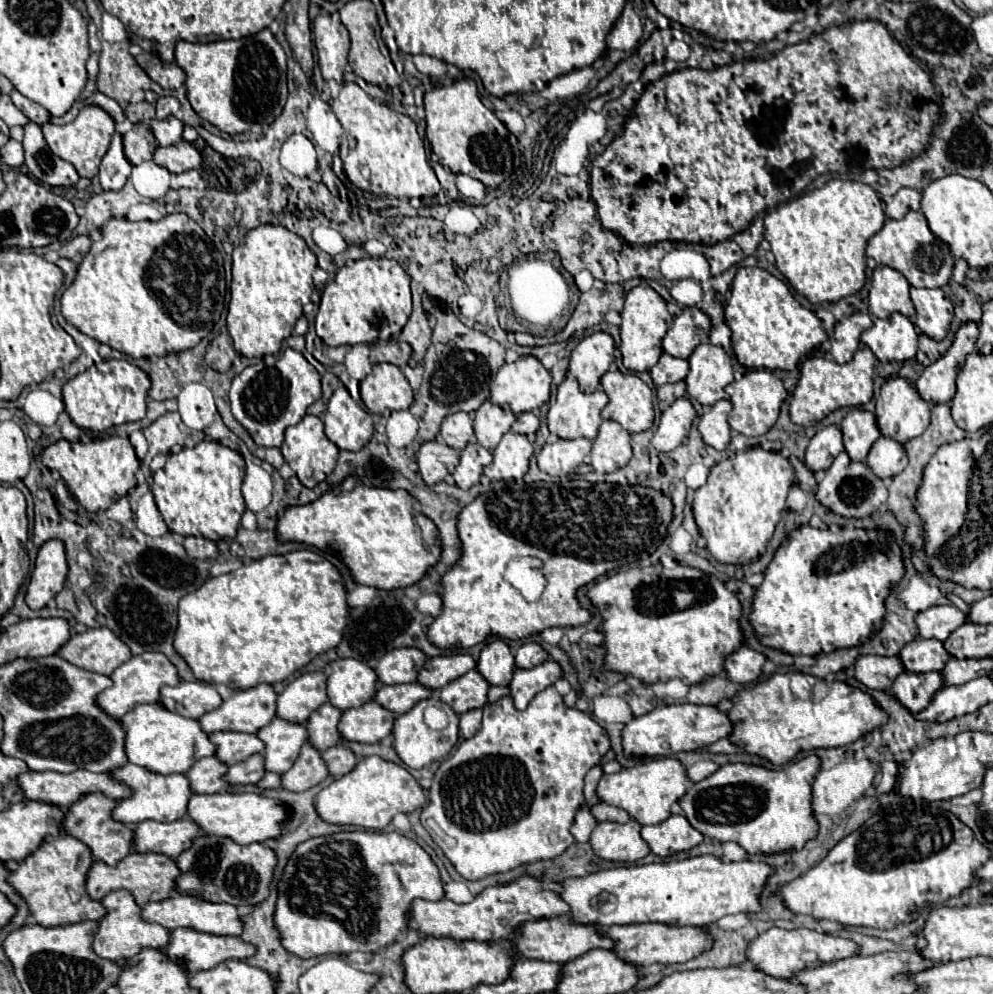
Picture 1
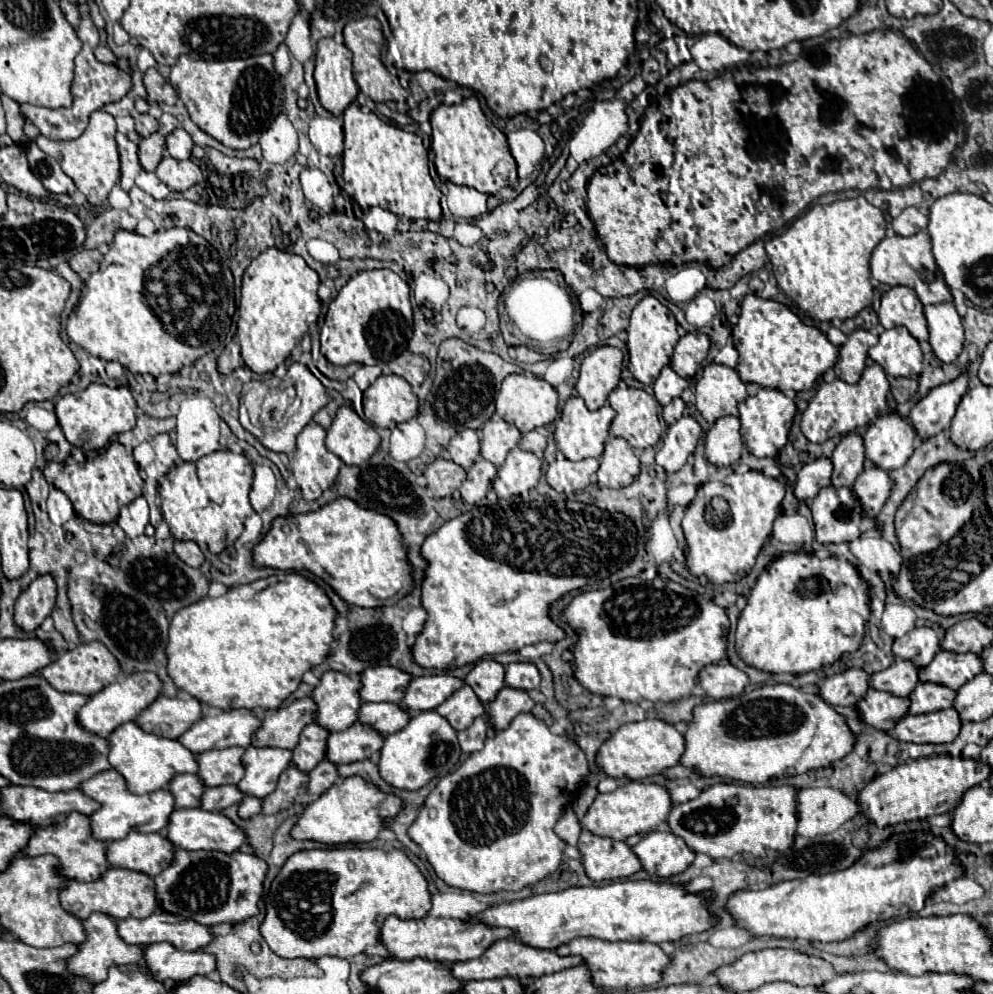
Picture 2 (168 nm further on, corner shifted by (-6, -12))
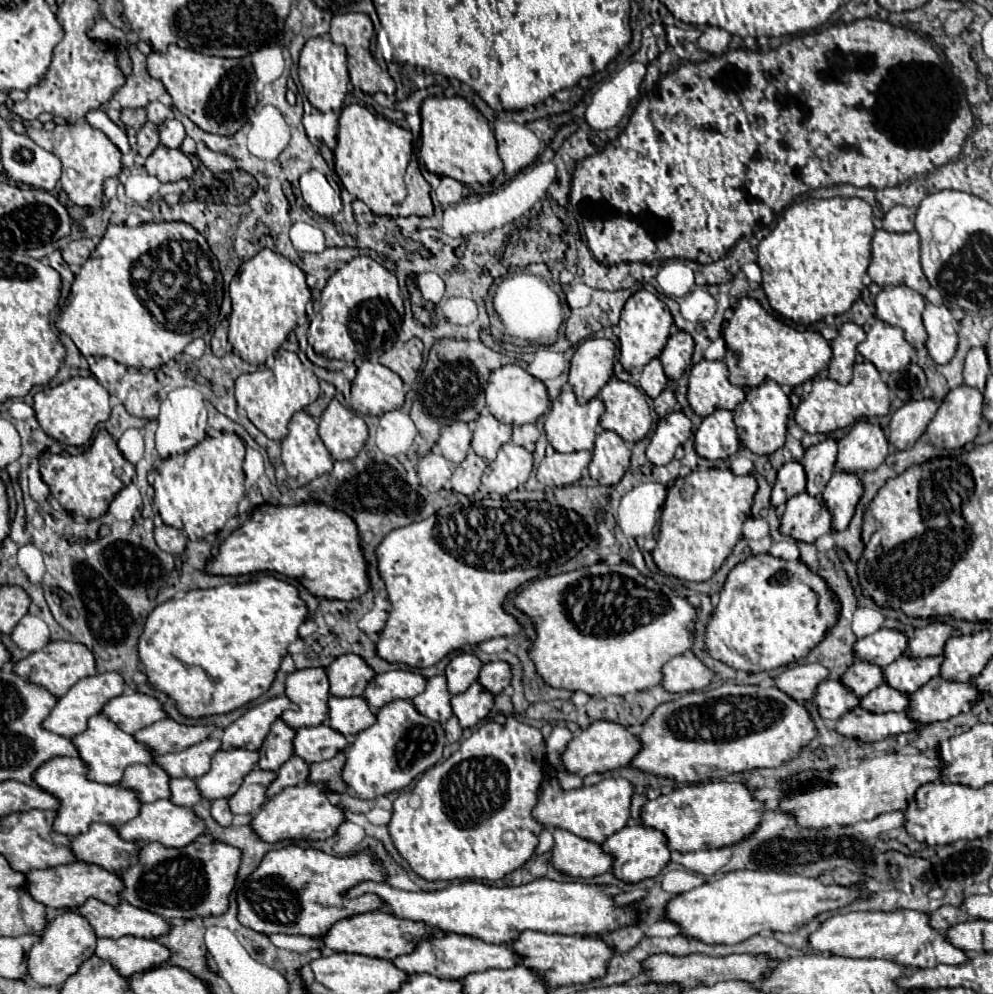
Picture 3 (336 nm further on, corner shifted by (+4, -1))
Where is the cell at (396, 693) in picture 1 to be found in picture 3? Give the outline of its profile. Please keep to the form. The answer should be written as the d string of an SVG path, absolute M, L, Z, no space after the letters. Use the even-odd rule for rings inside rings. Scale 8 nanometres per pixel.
M331 697L329 725L339 733L353 737L377 721L377 713L365 697Z

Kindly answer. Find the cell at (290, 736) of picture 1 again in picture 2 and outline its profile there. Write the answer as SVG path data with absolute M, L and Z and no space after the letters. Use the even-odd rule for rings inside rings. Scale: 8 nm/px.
M247 748L243 754L245 776L237 788L245 796L265 798L275 790L281 772L291 764L291 750L281 748Z

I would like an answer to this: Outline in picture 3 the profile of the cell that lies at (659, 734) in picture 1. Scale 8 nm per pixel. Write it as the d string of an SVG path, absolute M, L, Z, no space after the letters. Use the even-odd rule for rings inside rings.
M601 719L583 729L577 737L573 737L561 759L567 771L585 777L591 773L607 773L619 767L627 767L633 761L633 757L641 751L641 747L643 747L641 739L635 733L631 733L629 727Z

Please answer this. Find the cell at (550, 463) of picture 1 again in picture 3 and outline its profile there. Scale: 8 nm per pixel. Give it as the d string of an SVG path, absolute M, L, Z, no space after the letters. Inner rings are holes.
M547 445L547 455L537 467L537 479L549 487L563 487L575 483L583 469L589 465L589 451L573 451L573 453L557 453L551 445Z

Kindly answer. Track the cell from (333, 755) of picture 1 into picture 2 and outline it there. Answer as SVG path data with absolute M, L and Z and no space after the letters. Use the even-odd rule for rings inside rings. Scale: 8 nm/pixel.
M321 760L311 772L309 772L309 784L307 784L307 794L309 796L319 796L327 788L331 788L335 782L339 782L339 774L335 764L329 760Z

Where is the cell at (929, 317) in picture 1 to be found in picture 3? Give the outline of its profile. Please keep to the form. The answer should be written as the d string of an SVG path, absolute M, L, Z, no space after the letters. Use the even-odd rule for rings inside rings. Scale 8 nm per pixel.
M925 303L923 309L923 325L927 329L927 349L935 363L949 363L957 349L957 331L959 321L951 315L945 305Z

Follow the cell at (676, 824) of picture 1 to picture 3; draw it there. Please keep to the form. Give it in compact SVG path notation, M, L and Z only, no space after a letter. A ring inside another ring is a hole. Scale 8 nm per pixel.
M635 825L635 827L625 827L617 833L613 833L603 845L605 851L611 851L615 855L615 865L613 865L613 873L627 881L627 883L639 883L641 879L649 879L661 873L661 869L669 863L671 859L671 851L667 847L667 839L661 831L645 827L645 825Z

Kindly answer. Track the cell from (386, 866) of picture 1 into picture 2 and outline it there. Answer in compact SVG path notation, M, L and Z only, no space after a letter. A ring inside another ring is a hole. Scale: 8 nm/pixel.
M327 848L303 850L287 858L265 896L265 920L259 926L269 948L283 958L337 956L351 958L363 954L369 944L379 944L383 920L393 914L401 920L423 918L431 908L427 882L419 868L401 850L363 850L363 848Z

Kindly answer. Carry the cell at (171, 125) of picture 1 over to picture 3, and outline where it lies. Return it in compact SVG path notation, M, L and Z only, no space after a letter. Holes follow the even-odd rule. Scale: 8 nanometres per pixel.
M173 117L165 119L165 121L159 125L159 133L161 133L161 143L163 143L165 147L181 147L183 139L187 137L181 121L177 121L177 119L173 119Z

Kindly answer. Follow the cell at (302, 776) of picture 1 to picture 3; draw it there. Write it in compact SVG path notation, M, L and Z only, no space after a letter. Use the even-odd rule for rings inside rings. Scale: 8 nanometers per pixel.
M255 769L249 773L239 787L239 791L229 799L229 807L233 813L239 815L255 815L265 805L267 787L277 779L277 771L263 771Z

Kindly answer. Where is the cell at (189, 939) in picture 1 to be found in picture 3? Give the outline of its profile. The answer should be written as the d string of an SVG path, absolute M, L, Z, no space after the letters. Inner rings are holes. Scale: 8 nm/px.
M125 935L119 939L99 939L95 955L109 961L123 977L161 967L171 959L171 951L155 939Z

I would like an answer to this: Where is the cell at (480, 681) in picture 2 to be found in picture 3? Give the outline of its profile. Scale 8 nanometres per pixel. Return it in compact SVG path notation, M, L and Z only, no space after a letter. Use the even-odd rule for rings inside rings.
M461 653L455 659L451 659L451 663L445 669L451 695L457 695L469 689L469 685L477 681L481 667L483 663L473 653Z

